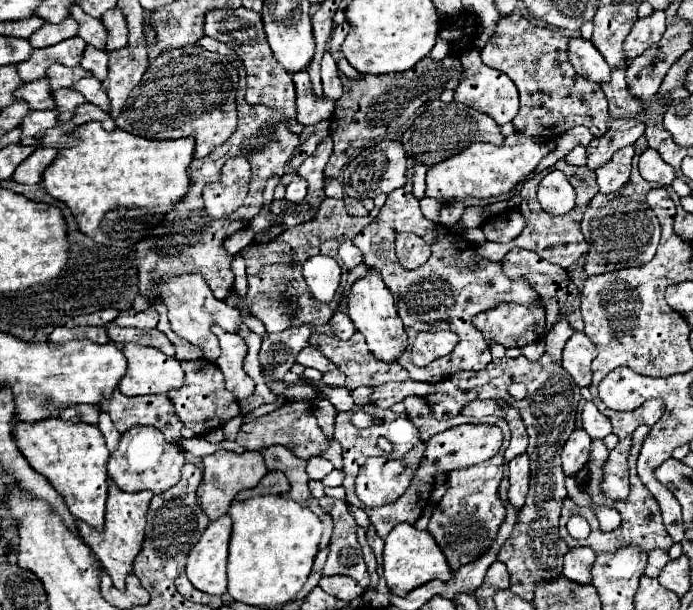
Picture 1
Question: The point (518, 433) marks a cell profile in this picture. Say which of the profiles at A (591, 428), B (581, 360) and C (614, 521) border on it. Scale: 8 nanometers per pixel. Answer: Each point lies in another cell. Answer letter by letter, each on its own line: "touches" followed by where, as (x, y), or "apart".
A: apart
B: apart
C: apart

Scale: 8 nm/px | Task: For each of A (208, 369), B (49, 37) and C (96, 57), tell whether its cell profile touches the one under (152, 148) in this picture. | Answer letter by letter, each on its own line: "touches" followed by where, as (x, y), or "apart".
A: apart
B: apart
C: apart

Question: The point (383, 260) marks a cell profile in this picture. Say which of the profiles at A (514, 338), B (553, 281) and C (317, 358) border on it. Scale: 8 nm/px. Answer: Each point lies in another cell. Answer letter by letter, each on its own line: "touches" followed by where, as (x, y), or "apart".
A: touches (493, 307)
B: touches (520, 280)
C: apart

